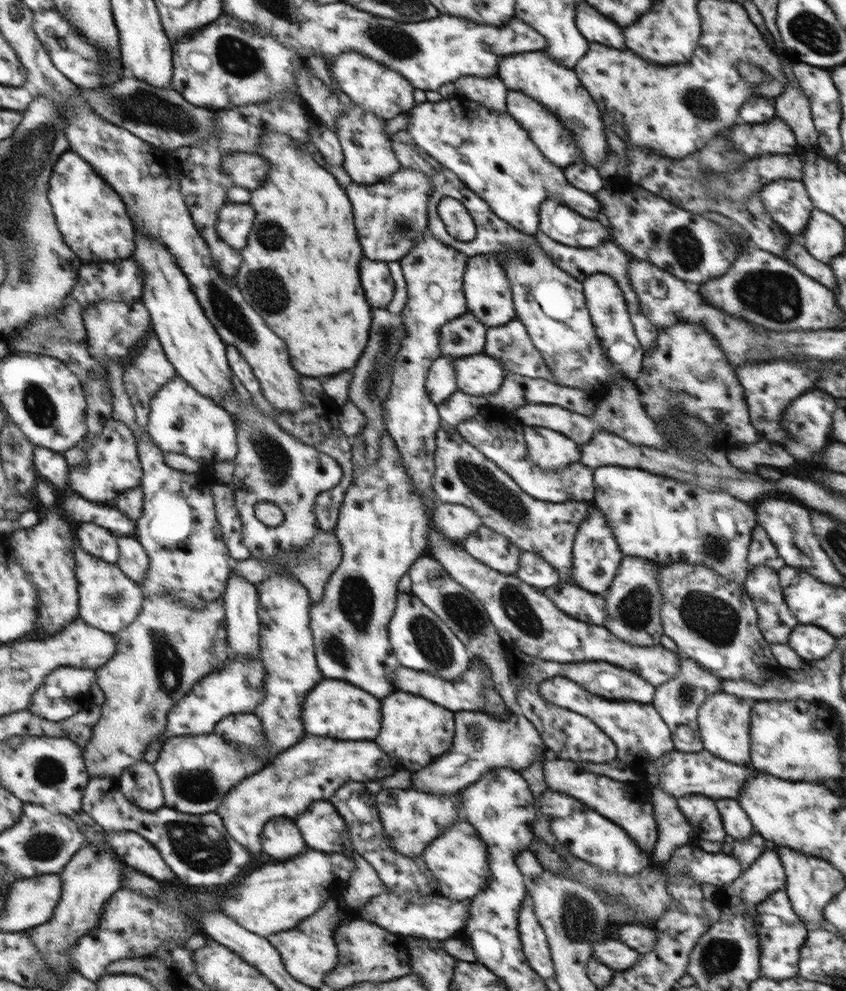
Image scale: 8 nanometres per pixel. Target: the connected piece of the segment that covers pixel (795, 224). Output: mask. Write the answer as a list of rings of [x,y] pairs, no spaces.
[[[775,180],[764,186],[759,195],[772,220],[794,237],[801,237],[810,222],[814,202],[801,180]]]

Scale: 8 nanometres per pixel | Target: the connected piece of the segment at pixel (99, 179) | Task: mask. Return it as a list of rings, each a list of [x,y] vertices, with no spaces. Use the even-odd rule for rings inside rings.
[[[70,150],[62,155],[53,176],[50,198],[60,230],[76,254],[86,264],[132,258],[137,247],[137,228],[129,206],[91,161]]]

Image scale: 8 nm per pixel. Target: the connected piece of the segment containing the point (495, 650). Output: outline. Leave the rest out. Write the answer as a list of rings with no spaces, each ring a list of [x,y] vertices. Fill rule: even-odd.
[[[427,553],[415,560],[415,565],[407,573],[411,579],[411,594],[419,597],[440,620],[448,624],[454,633],[470,649],[474,657],[480,657],[491,669],[495,687],[499,690],[511,714],[520,715],[515,682],[510,679],[508,659],[504,653],[503,638],[498,634],[482,603],[464,586],[450,579],[437,560]]]

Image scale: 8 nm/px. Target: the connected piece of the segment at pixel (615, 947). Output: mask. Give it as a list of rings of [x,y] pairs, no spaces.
[[[606,938],[595,946],[591,958],[597,958],[612,971],[628,970],[639,962],[639,954],[635,949],[616,940]]]

